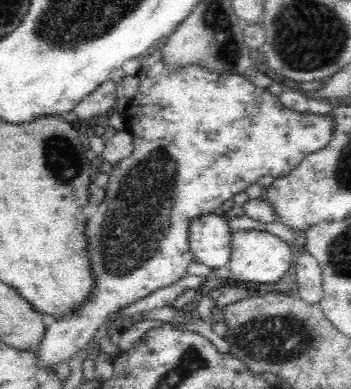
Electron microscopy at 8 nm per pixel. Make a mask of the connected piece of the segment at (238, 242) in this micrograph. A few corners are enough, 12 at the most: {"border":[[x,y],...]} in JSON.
{"border":[[232,233],[230,281],[276,283],[294,264],[273,233]]}

